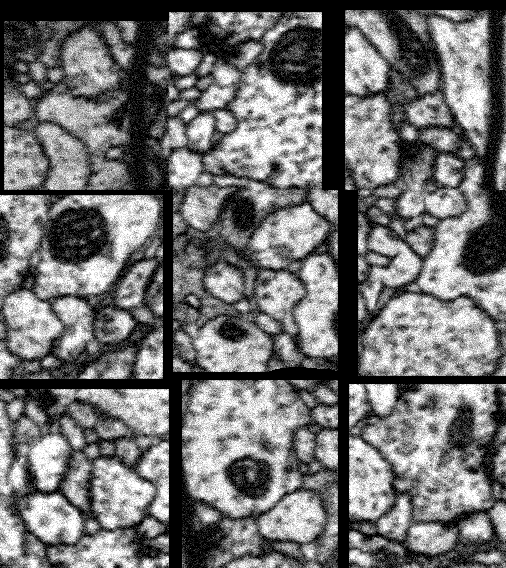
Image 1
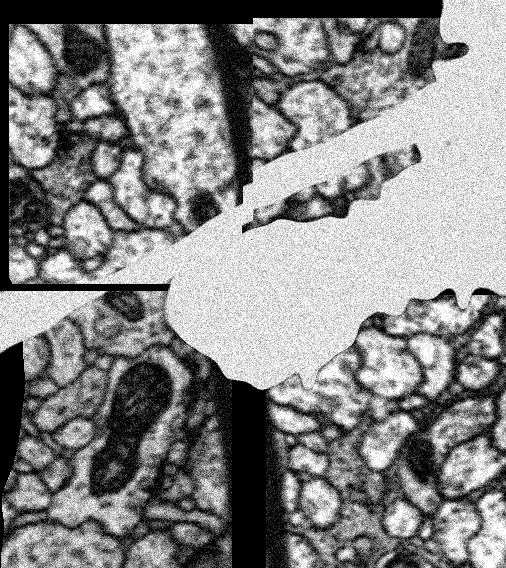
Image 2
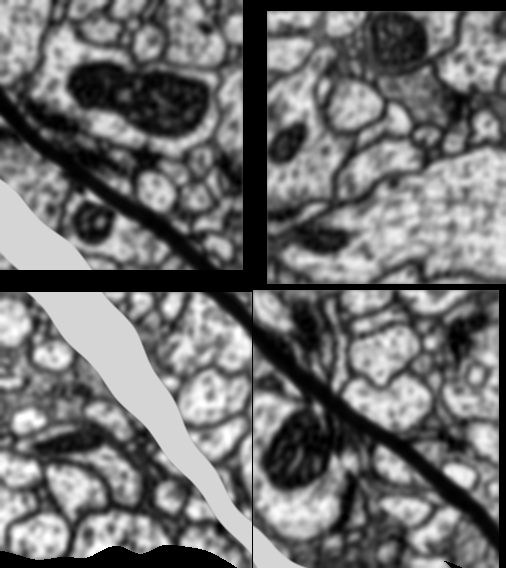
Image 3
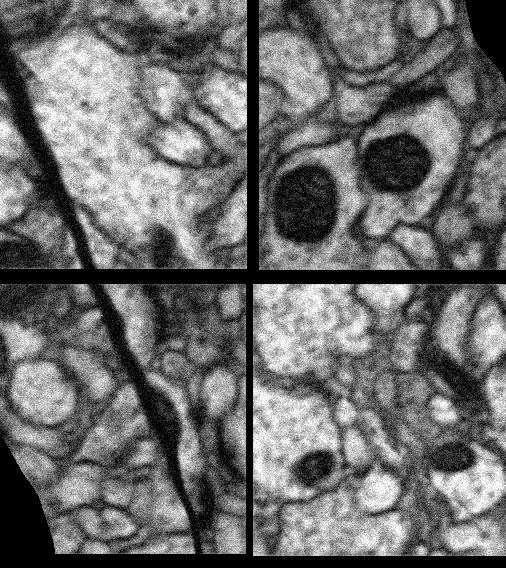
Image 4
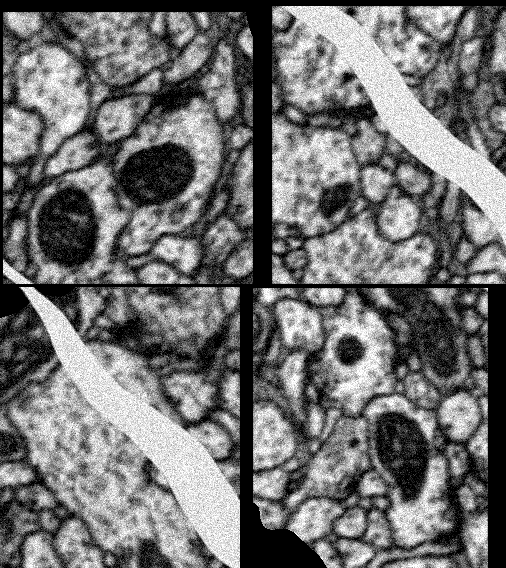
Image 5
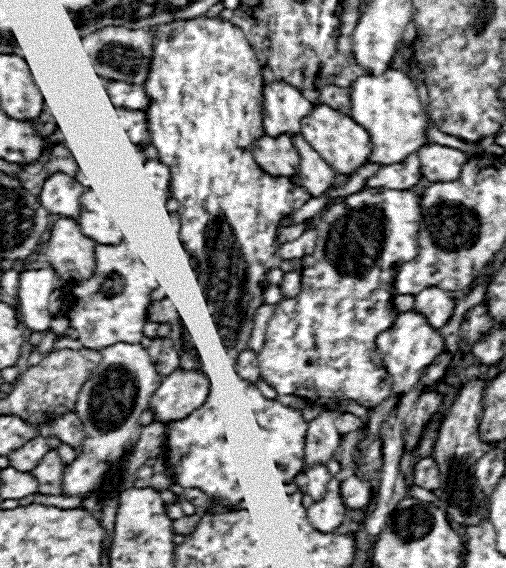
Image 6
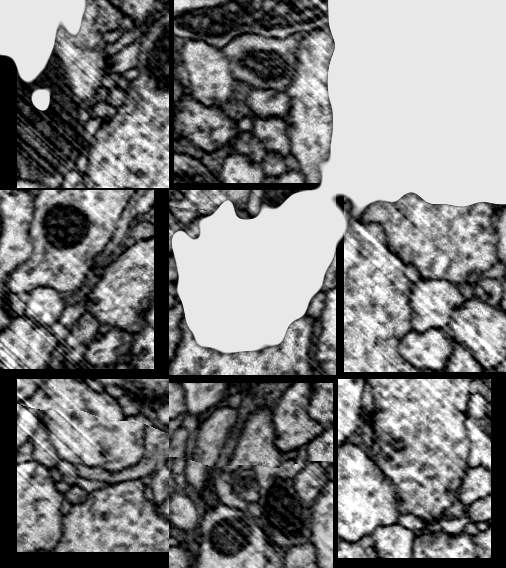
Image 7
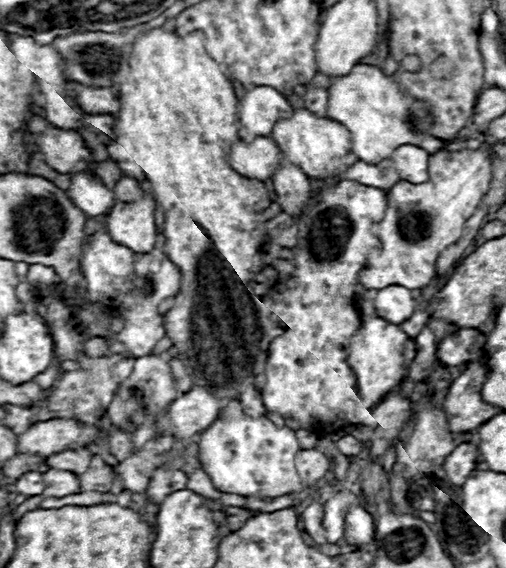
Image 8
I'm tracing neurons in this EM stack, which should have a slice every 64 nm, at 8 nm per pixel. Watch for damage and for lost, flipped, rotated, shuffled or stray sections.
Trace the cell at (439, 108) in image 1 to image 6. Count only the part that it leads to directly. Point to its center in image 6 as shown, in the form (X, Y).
(120, 95)

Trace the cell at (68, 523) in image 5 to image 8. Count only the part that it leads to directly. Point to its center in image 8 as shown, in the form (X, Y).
(130, 224)

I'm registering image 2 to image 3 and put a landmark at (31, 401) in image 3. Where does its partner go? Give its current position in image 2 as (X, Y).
(380, 522)

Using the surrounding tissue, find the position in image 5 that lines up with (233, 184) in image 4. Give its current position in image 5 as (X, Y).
(8, 211)

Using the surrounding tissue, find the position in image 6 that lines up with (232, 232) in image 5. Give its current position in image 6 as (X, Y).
(489, 313)

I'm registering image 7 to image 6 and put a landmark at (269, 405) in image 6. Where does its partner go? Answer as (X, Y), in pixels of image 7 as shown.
(92, 392)

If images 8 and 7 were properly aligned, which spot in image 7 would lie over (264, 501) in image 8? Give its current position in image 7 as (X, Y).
(111, 472)

